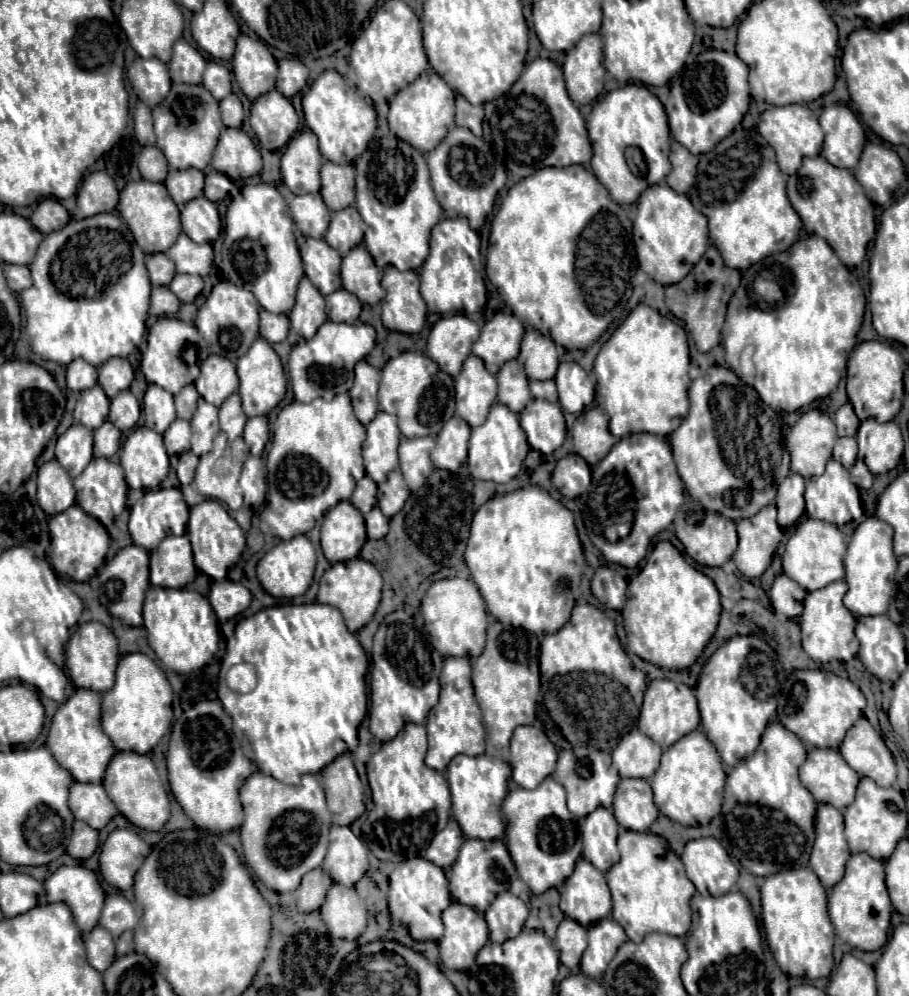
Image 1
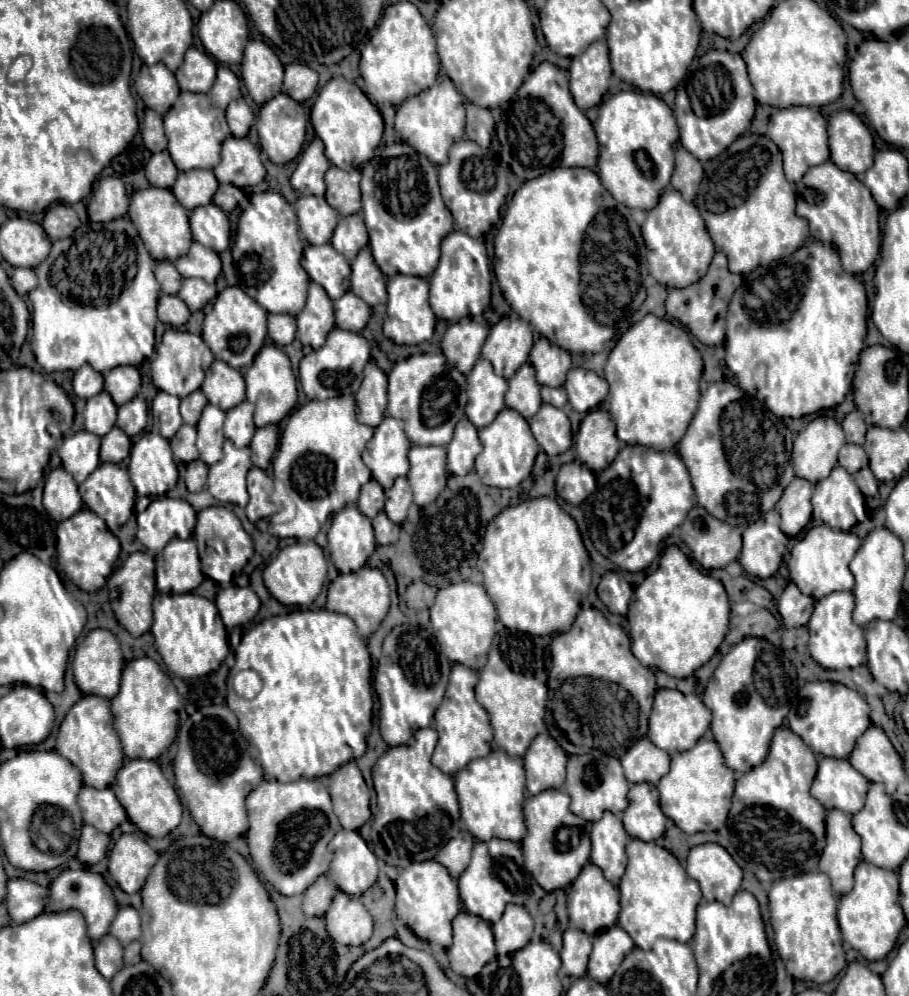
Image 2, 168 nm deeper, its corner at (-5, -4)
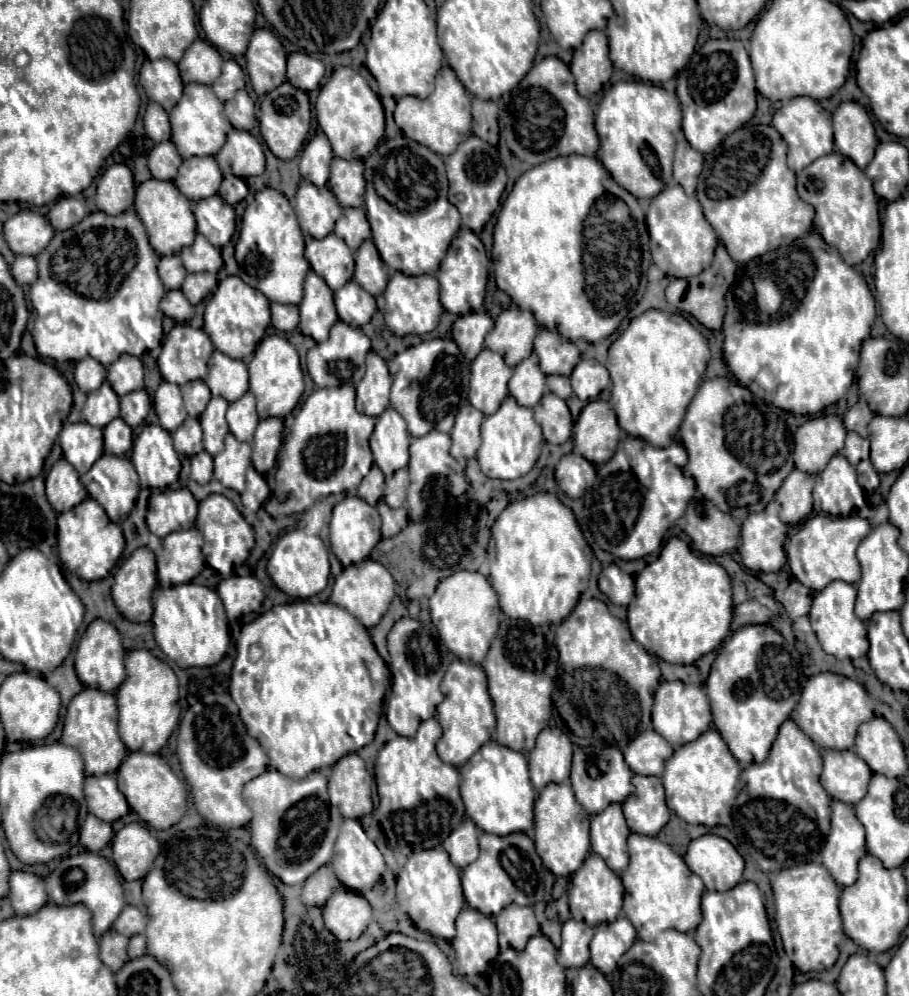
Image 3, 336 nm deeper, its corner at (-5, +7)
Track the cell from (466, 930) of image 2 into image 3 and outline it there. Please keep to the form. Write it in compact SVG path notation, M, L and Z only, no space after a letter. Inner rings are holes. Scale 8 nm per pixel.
M463 907L457 917L457 935L453 939L459 975L485 973L487 965L497 957L497 929L491 917L483 917L471 907Z

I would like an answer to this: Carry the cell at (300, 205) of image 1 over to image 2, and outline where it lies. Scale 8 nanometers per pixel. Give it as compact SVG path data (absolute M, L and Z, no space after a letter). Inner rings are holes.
M301 196L295 202L295 212L299 218L299 232L305 240L311 244L327 244L331 240L339 214L325 202L325 198Z

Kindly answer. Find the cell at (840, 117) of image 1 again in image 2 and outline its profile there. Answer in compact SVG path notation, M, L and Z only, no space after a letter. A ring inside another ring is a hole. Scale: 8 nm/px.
M841 110L833 114L829 118L827 132L831 160L839 168L857 176L871 168L871 156L875 152L873 136L855 112Z

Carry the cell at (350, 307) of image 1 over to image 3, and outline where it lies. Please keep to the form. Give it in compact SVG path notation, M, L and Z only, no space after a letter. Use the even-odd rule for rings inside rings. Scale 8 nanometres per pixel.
M349 281L335 291L335 307L339 319L351 327L363 327L377 311L375 297L369 295L363 287L355 285L355 281Z

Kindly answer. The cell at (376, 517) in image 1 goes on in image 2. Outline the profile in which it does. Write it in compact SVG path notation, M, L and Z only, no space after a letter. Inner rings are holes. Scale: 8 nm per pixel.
M379 512L379 516L373 518L373 530L377 544L393 544L399 538L399 526L393 524L385 512Z

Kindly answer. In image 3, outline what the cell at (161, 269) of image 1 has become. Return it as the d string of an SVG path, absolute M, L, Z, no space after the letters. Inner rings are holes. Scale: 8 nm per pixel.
M175 255L175 257L161 257L157 269L159 269L159 277L165 283L167 291L169 289L179 289L183 285L185 275L187 275L179 255Z

